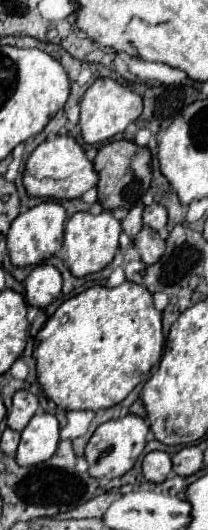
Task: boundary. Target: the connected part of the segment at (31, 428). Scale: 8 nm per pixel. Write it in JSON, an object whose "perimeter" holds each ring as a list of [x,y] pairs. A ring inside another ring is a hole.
{"perimeter":[[[40,413],[30,419],[22,431],[22,439],[16,451],[18,465],[38,465],[50,459],[58,447],[60,425],[50,413]]]}

